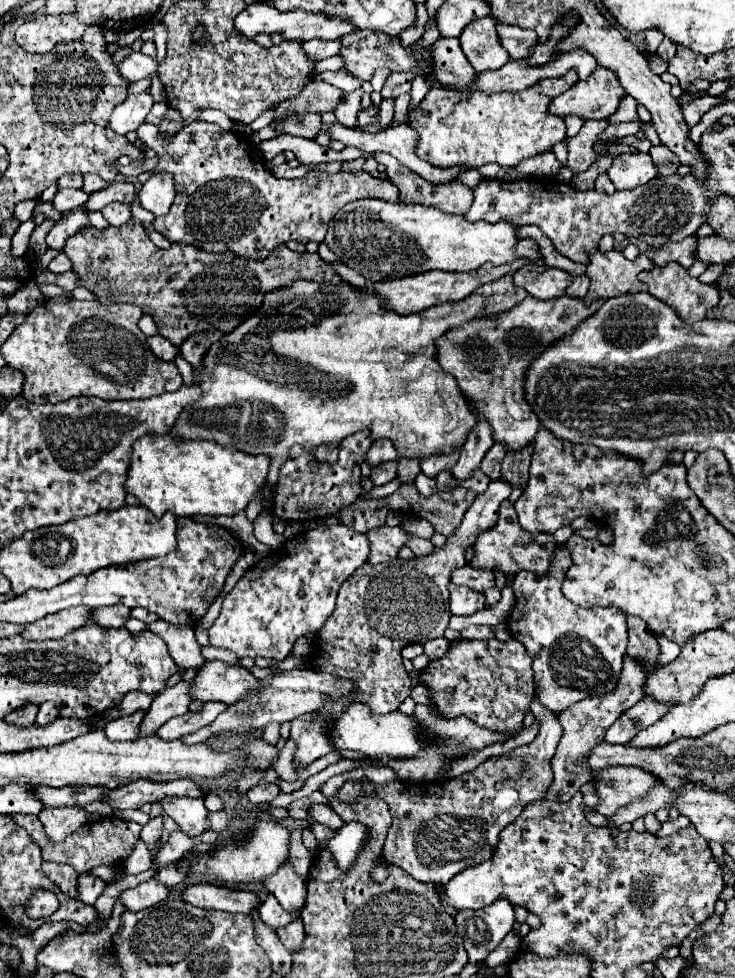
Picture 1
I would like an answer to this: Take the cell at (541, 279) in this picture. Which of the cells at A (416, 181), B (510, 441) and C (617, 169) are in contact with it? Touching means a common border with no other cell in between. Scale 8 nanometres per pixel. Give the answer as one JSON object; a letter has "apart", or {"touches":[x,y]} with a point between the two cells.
{"A":"apart","B":{"touches":[547,299]},"C":"apart"}

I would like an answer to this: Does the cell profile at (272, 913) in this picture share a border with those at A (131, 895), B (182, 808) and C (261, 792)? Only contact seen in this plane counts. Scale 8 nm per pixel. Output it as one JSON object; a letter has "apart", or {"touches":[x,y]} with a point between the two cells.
{"A":"apart","B":"apart","C":"apart"}

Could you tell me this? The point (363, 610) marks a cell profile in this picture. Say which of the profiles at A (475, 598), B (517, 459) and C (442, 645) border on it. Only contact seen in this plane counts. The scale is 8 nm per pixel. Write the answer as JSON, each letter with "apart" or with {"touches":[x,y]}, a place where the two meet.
{"A":{"touches":[449,599]},"B":{"touches":[506,482]},"C":{"touches":[432,639]}}

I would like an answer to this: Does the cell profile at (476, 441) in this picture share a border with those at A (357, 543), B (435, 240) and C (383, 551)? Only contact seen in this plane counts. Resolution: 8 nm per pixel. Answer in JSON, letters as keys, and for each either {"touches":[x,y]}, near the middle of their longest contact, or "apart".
{"A":"apart","B":"apart","C":"apart"}

